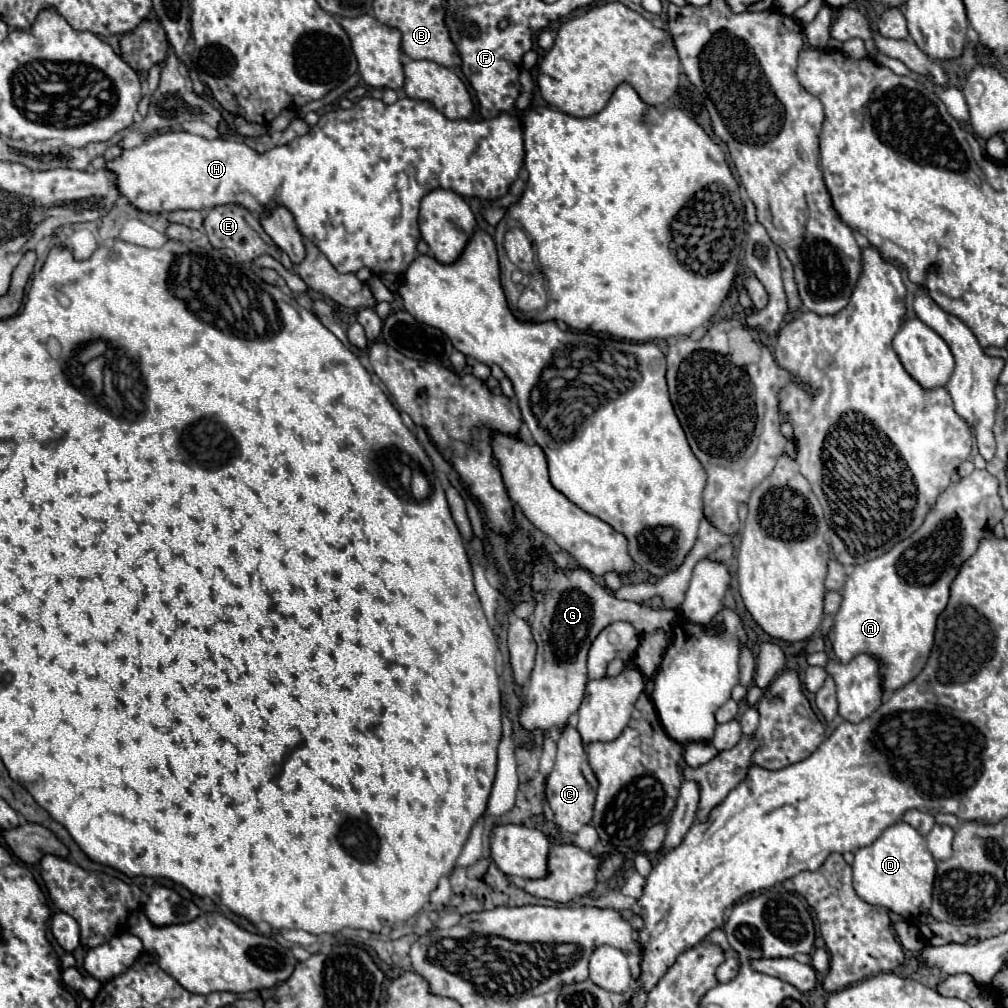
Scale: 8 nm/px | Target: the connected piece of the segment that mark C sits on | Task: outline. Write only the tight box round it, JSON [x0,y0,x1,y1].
[545,724,597,834]

